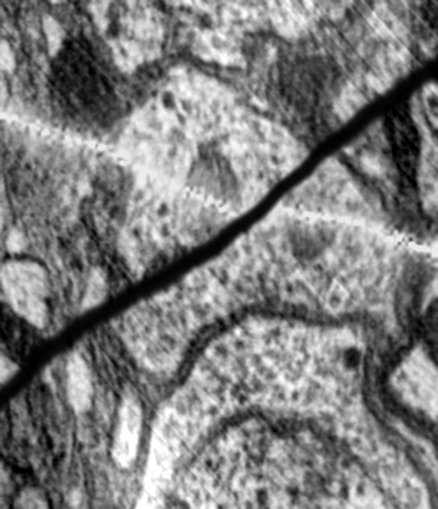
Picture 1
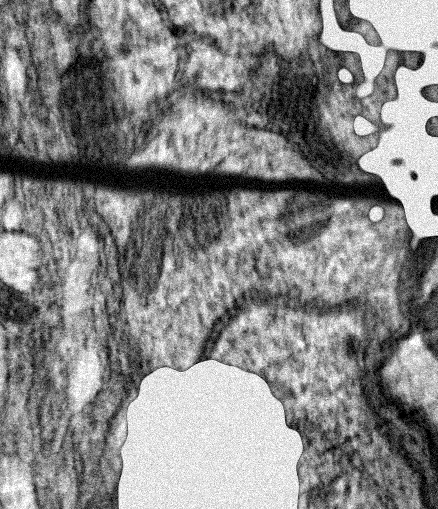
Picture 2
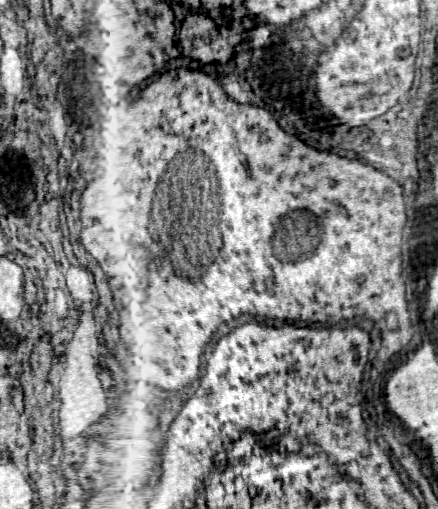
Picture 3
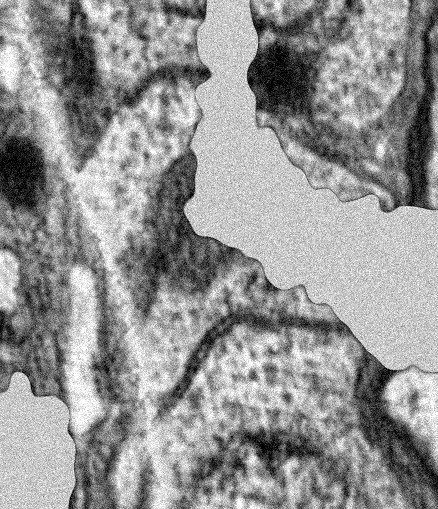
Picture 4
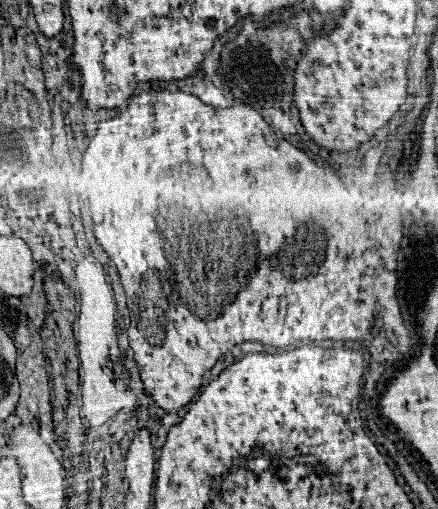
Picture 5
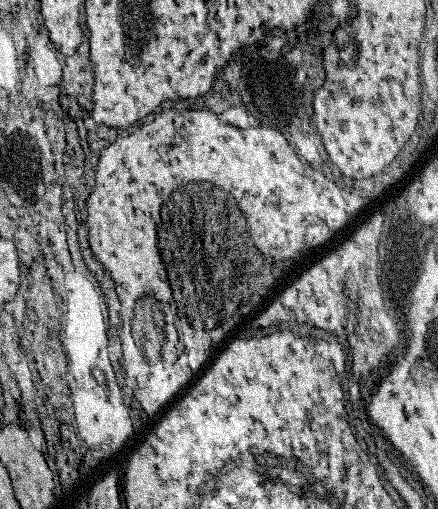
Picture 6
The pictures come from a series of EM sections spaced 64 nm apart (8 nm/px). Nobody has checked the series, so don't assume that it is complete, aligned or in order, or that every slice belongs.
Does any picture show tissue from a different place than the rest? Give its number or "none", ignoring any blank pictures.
none

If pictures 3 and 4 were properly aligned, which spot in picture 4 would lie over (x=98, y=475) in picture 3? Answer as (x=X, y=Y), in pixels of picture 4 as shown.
(x=93, y=479)

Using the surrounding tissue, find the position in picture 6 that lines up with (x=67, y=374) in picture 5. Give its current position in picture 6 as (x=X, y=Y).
(x=57, y=385)

